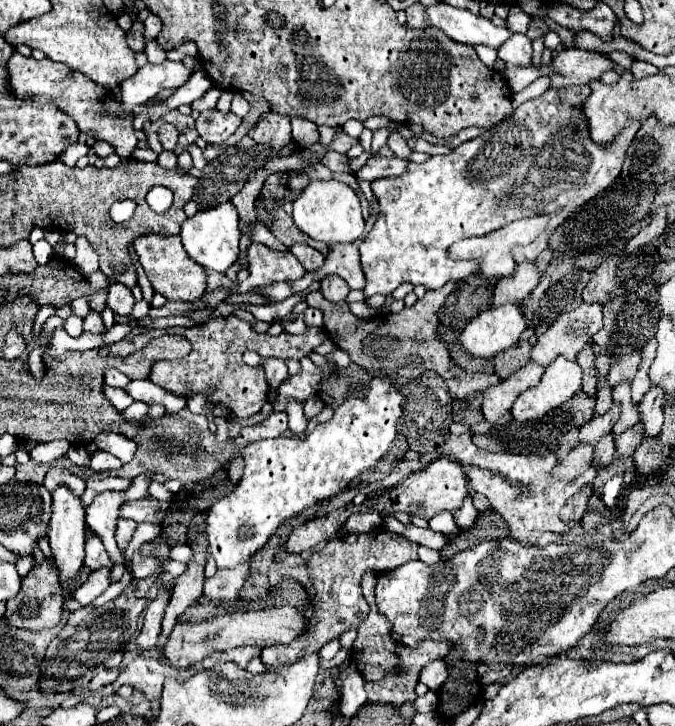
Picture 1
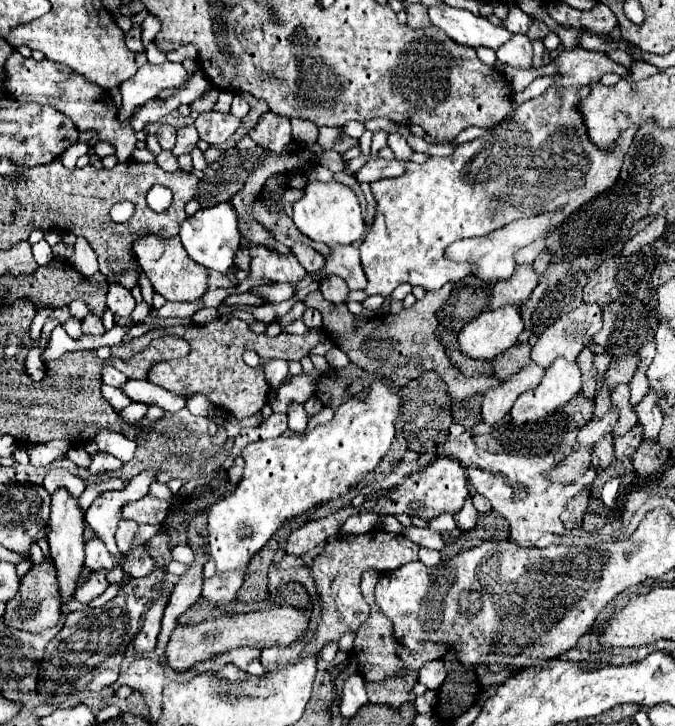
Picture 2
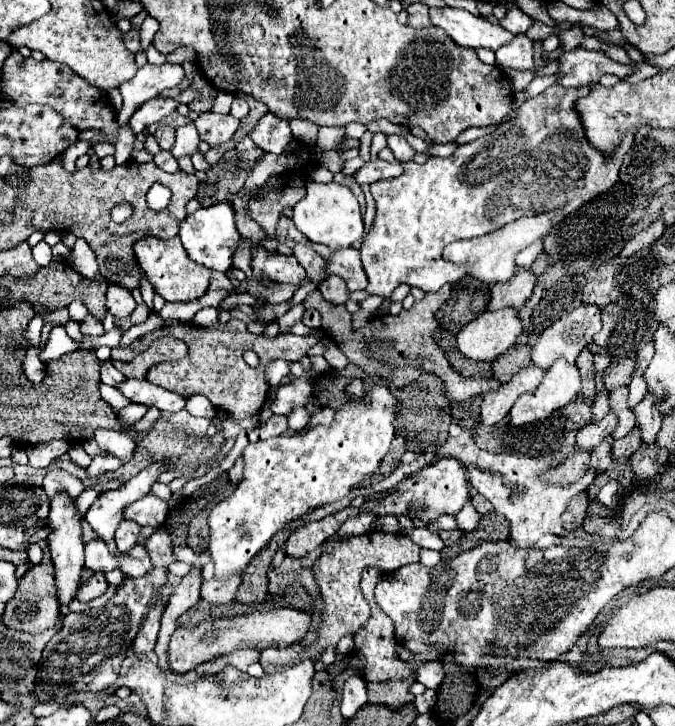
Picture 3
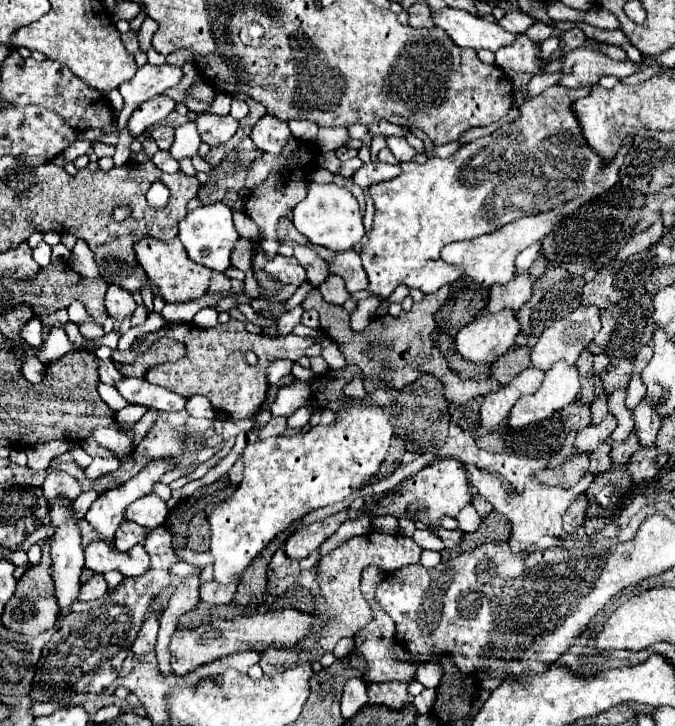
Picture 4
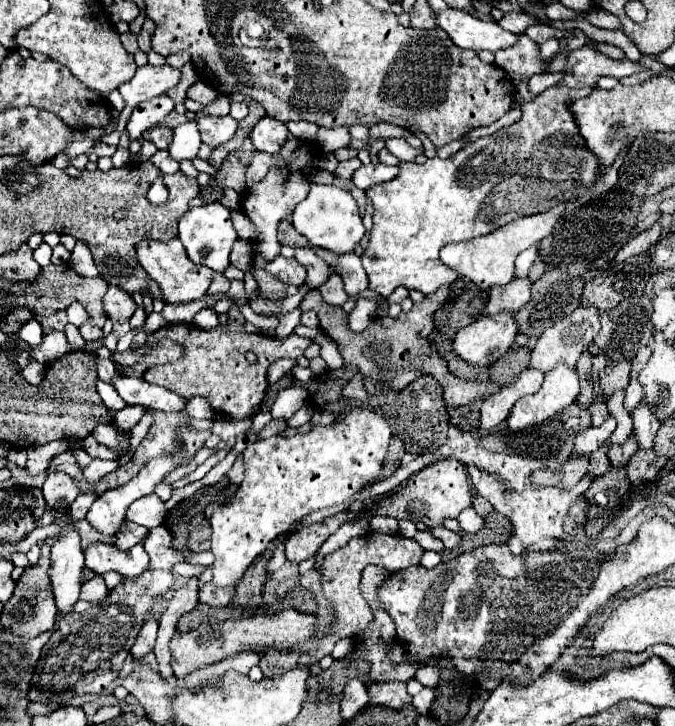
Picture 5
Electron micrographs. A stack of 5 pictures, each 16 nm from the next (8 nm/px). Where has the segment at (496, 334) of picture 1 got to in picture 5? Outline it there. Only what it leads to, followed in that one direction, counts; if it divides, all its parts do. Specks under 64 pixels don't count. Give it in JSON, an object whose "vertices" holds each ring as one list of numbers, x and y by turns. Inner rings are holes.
{"vertices":[[500,312,496,316,480,316,466,328,458,330,452,350,464,362,482,368,496,364,512,346,518,334,512,316]]}

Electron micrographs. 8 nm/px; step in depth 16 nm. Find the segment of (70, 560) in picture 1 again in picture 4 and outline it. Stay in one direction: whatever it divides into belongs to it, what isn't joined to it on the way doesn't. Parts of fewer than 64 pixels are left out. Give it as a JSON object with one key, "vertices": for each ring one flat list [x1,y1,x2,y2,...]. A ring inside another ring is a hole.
{"vertices":[[56,500,52,506,52,524,58,526,60,530,52,536,52,580,56,588,56,602,62,614,68,614,72,604,78,600,78,590,80,590,80,574,84,568,84,550,80,544,80,530,78,530,78,520,72,518,72,506,64,500]]}

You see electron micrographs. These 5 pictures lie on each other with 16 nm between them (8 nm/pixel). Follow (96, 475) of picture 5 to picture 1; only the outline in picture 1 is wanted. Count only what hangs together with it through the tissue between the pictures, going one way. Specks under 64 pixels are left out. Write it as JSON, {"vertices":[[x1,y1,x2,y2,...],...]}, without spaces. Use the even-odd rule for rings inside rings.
{"vertices":[[98,450,98,452,92,456,90,472,92,472,92,474,98,474,98,472,106,472,106,470,118,470,120,466,122,466,122,462,120,462,116,456]]}

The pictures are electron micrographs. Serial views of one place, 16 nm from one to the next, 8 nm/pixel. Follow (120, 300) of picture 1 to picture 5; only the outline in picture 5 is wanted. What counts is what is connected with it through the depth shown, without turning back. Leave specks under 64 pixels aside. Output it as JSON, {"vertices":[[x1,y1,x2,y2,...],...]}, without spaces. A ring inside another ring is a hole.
{"vertices":[[108,288,108,292,104,294,104,312,112,322,126,322,130,320,130,316,136,310,136,304,132,300,132,296,128,296,126,292,120,292,120,288]]}

